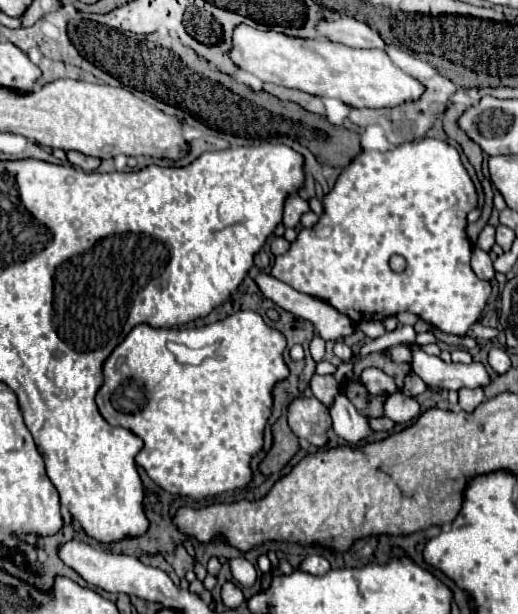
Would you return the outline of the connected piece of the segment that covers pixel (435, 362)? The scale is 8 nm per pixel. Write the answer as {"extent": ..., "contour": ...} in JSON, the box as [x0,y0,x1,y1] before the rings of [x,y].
{"extent":[408,342,492,390],"contour":[[[416,342],[408,344],[412,350],[412,368],[428,384],[444,390],[460,388],[486,388],[492,382],[492,374],[482,362],[470,364],[444,364],[438,356],[428,356]]]}

